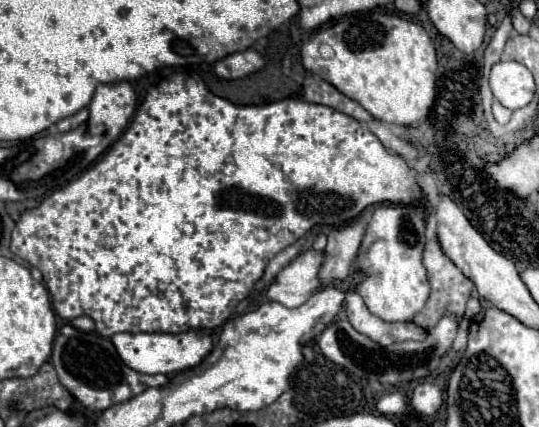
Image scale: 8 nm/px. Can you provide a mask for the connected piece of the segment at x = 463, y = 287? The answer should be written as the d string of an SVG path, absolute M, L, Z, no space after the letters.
M433 239L433 241L429 241L429 243L425 245L425 251L423 251L423 265L425 265L425 269L427 269L427 281L429 281L429 285L431 285L431 295L429 295L425 307L415 315L413 323L417 323L419 327L423 327L425 331L431 331L431 329L437 325L437 321L439 321L441 317L445 317L445 315L455 315L457 319L463 317L463 313L465 313L465 303L469 301L471 291L473 291L473 283L471 283L471 281L457 269L457 265L441 251L437 239Z

